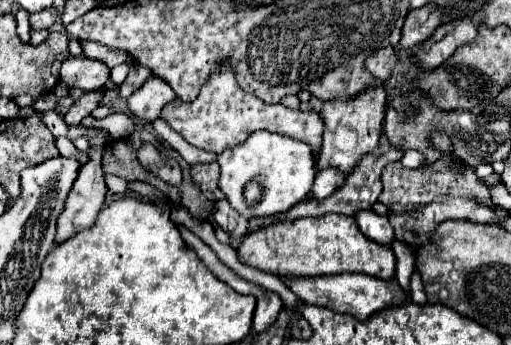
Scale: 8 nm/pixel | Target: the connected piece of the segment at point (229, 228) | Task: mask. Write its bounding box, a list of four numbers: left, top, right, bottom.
[214,200,248,248]

